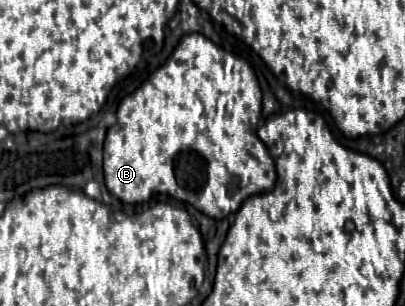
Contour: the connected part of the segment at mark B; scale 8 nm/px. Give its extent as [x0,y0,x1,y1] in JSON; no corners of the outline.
[103,33,276,219]

